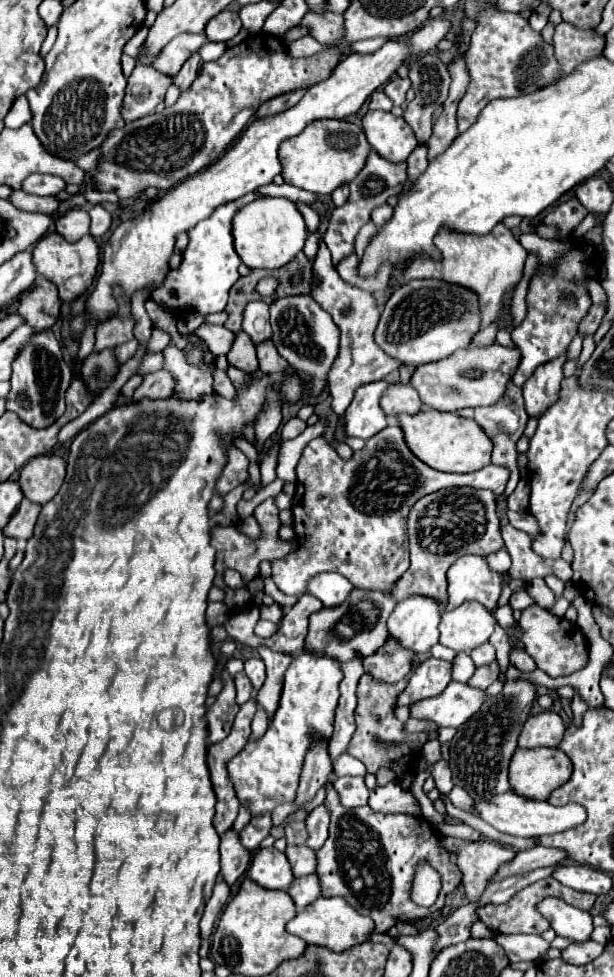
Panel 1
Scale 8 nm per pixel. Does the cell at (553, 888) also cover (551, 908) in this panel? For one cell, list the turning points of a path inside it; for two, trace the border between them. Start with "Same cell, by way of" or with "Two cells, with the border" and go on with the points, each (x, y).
Two cells, with the border (551, 928), (550, 922), (538, 909), (538, 903), (544, 899), (555, 897), (566, 902), (568, 905), (572, 905), (572, 907), (589, 912)

